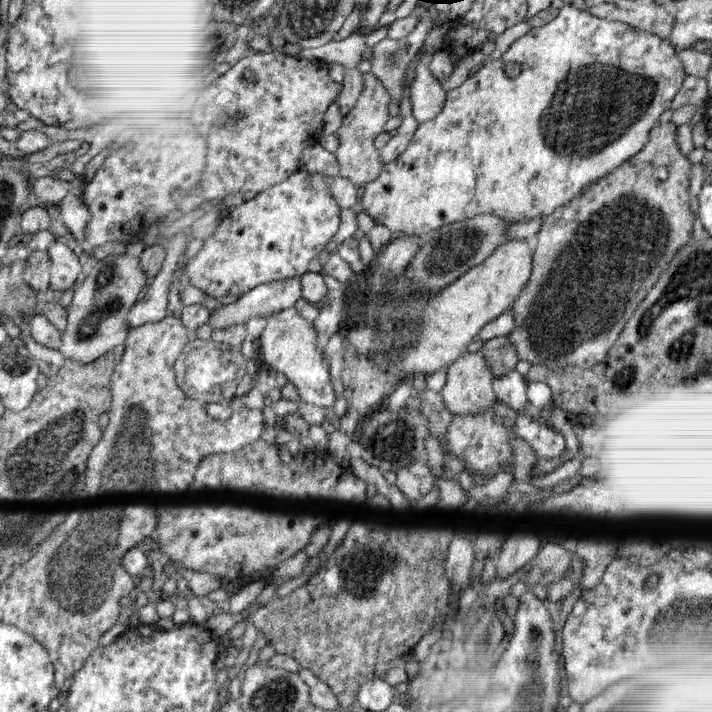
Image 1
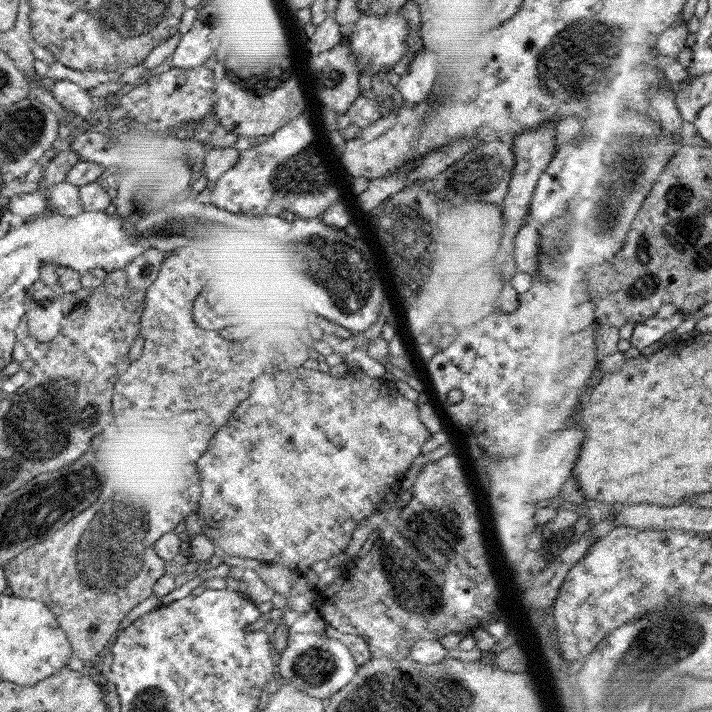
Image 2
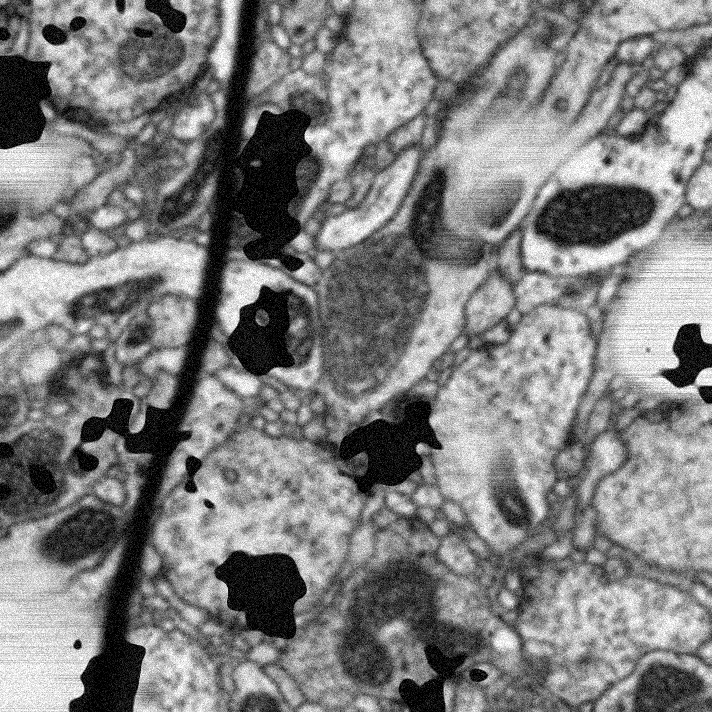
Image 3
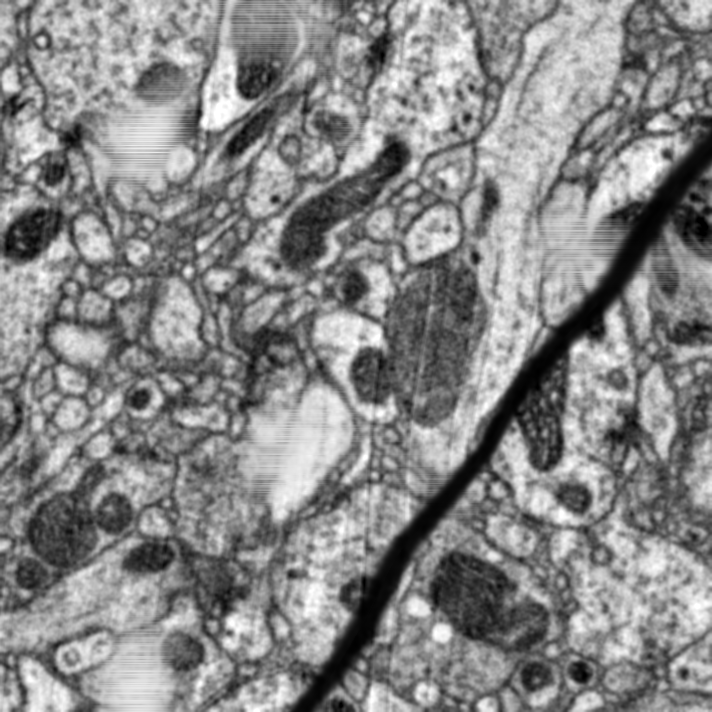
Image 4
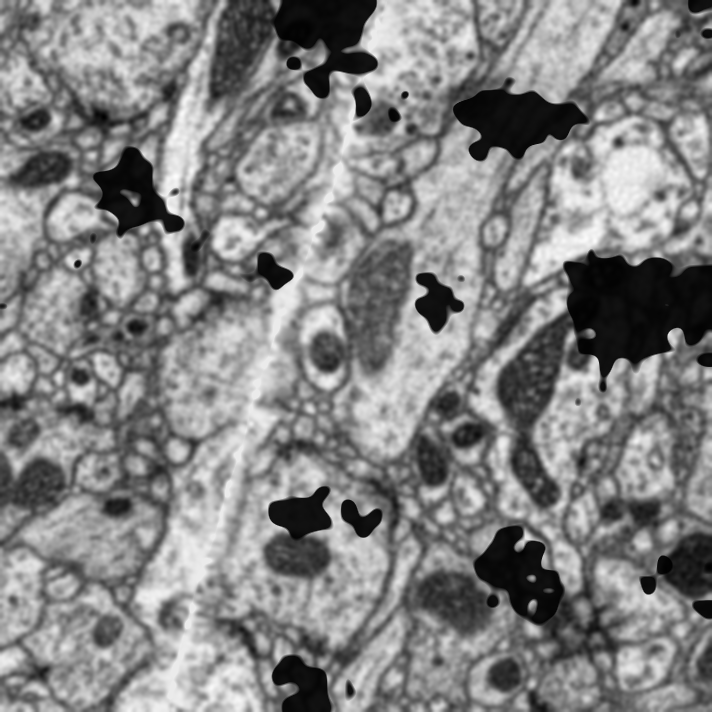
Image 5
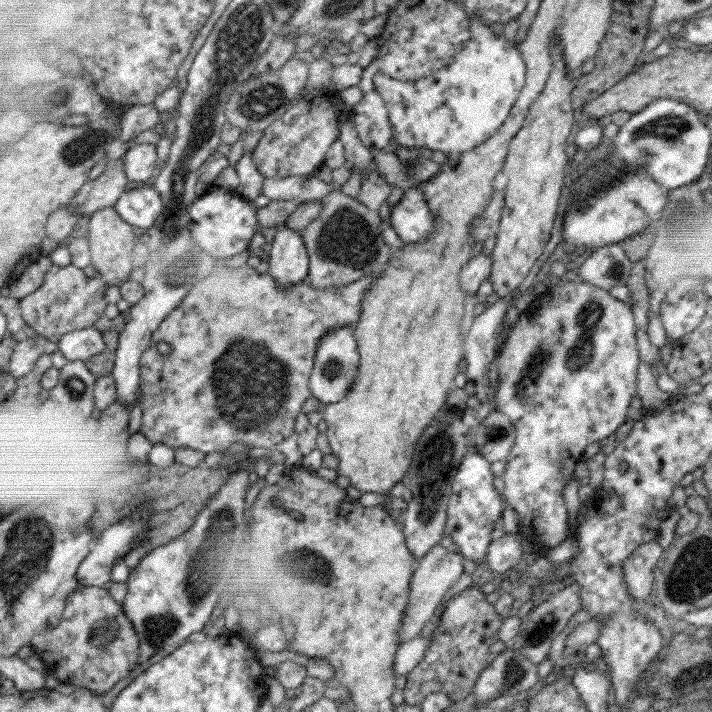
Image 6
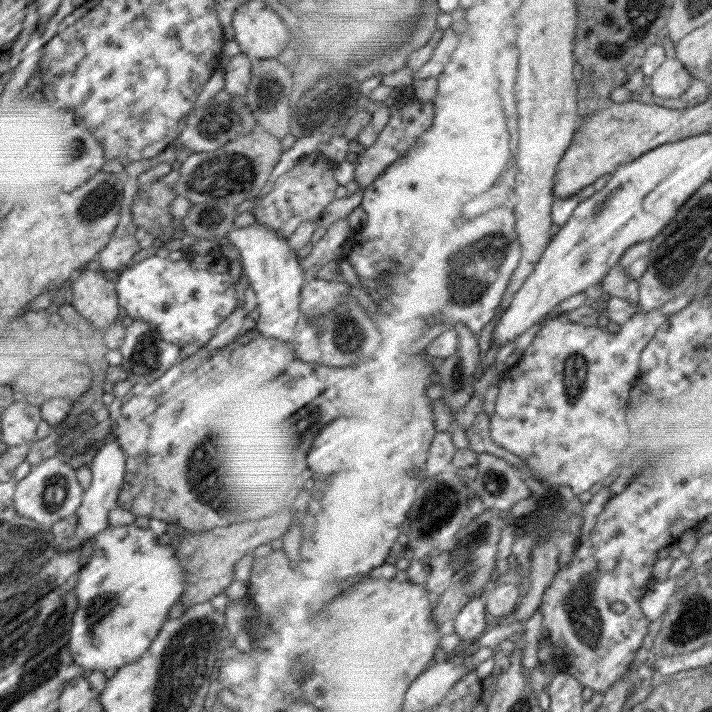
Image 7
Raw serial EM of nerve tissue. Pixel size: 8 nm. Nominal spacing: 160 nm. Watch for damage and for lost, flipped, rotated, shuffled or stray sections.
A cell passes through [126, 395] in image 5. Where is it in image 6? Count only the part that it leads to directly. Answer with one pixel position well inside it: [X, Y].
[14, 581]

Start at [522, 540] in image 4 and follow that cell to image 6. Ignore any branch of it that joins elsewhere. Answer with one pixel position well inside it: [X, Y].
[502, 553]

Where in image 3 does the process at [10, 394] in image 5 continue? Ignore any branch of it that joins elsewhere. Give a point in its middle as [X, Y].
[41, 365]

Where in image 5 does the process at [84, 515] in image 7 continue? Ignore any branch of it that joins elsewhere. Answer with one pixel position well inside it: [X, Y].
[241, 25]

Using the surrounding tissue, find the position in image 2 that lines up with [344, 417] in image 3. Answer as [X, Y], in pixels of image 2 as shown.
[399, 366]

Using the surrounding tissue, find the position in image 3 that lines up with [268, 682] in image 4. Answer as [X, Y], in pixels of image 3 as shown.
[150, 636]

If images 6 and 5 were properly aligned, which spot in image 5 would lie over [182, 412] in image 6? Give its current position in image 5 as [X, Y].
[180, 420]

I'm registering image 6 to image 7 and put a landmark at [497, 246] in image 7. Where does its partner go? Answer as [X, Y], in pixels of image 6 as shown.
[510, 189]

